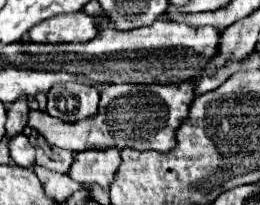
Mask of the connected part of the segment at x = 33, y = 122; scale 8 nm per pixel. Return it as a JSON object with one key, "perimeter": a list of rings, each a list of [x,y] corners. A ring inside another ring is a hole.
{"perimeter":[[[192,82],[182,86],[162,86],[162,84],[108,84],[100,92],[98,116],[66,124],[52,118],[40,110],[28,110],[28,126],[44,136],[50,144],[80,152],[88,148],[136,148],[136,150],[158,150],[168,152],[176,146],[176,128],[186,120],[188,108],[194,100]]]}

